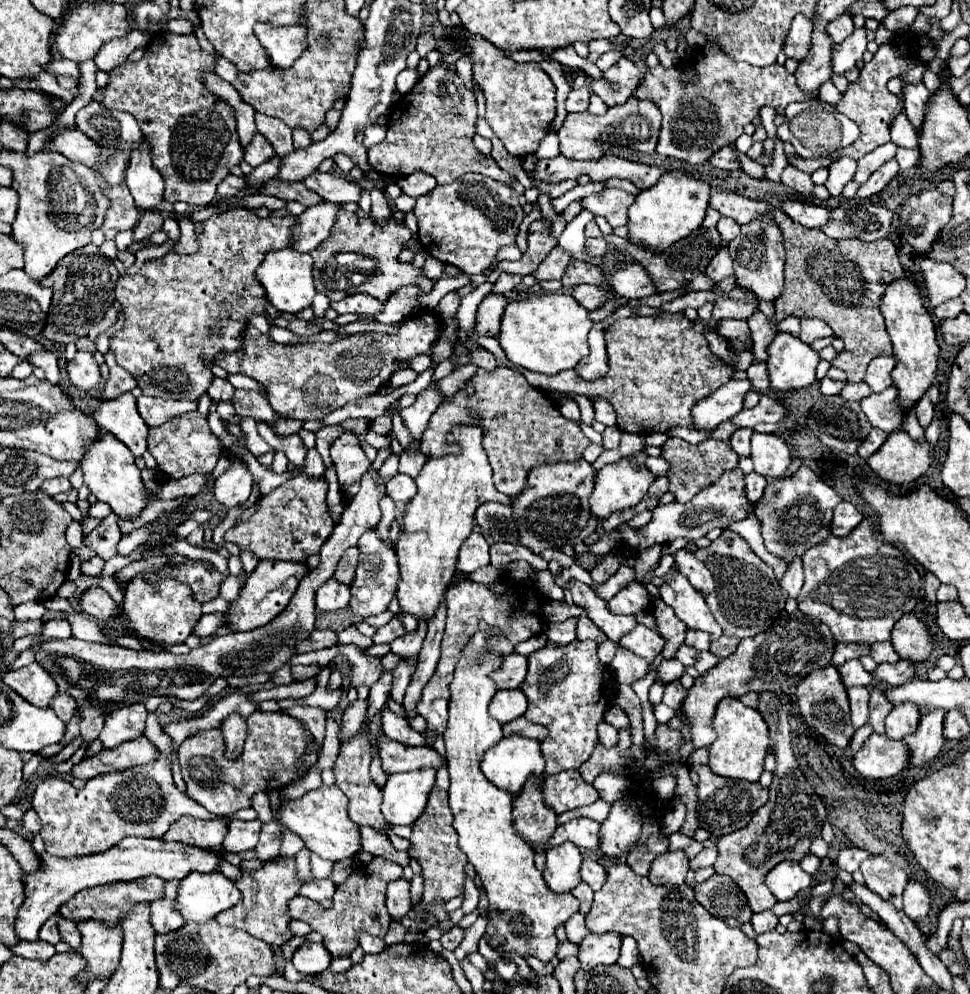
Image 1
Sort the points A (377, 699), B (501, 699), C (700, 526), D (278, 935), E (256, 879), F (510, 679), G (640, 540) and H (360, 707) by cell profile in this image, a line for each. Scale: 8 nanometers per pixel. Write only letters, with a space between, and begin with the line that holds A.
A
B
C G
D E
F
H

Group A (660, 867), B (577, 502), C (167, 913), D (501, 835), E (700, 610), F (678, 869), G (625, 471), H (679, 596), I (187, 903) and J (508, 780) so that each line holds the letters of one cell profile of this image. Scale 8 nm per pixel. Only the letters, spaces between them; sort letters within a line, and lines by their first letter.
A F
B
C
D
E H
G
I
J

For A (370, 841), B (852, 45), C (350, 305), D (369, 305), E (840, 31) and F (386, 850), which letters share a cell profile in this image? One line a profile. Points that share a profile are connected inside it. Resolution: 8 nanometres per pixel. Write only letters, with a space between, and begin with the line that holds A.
A F
B
C D
E

